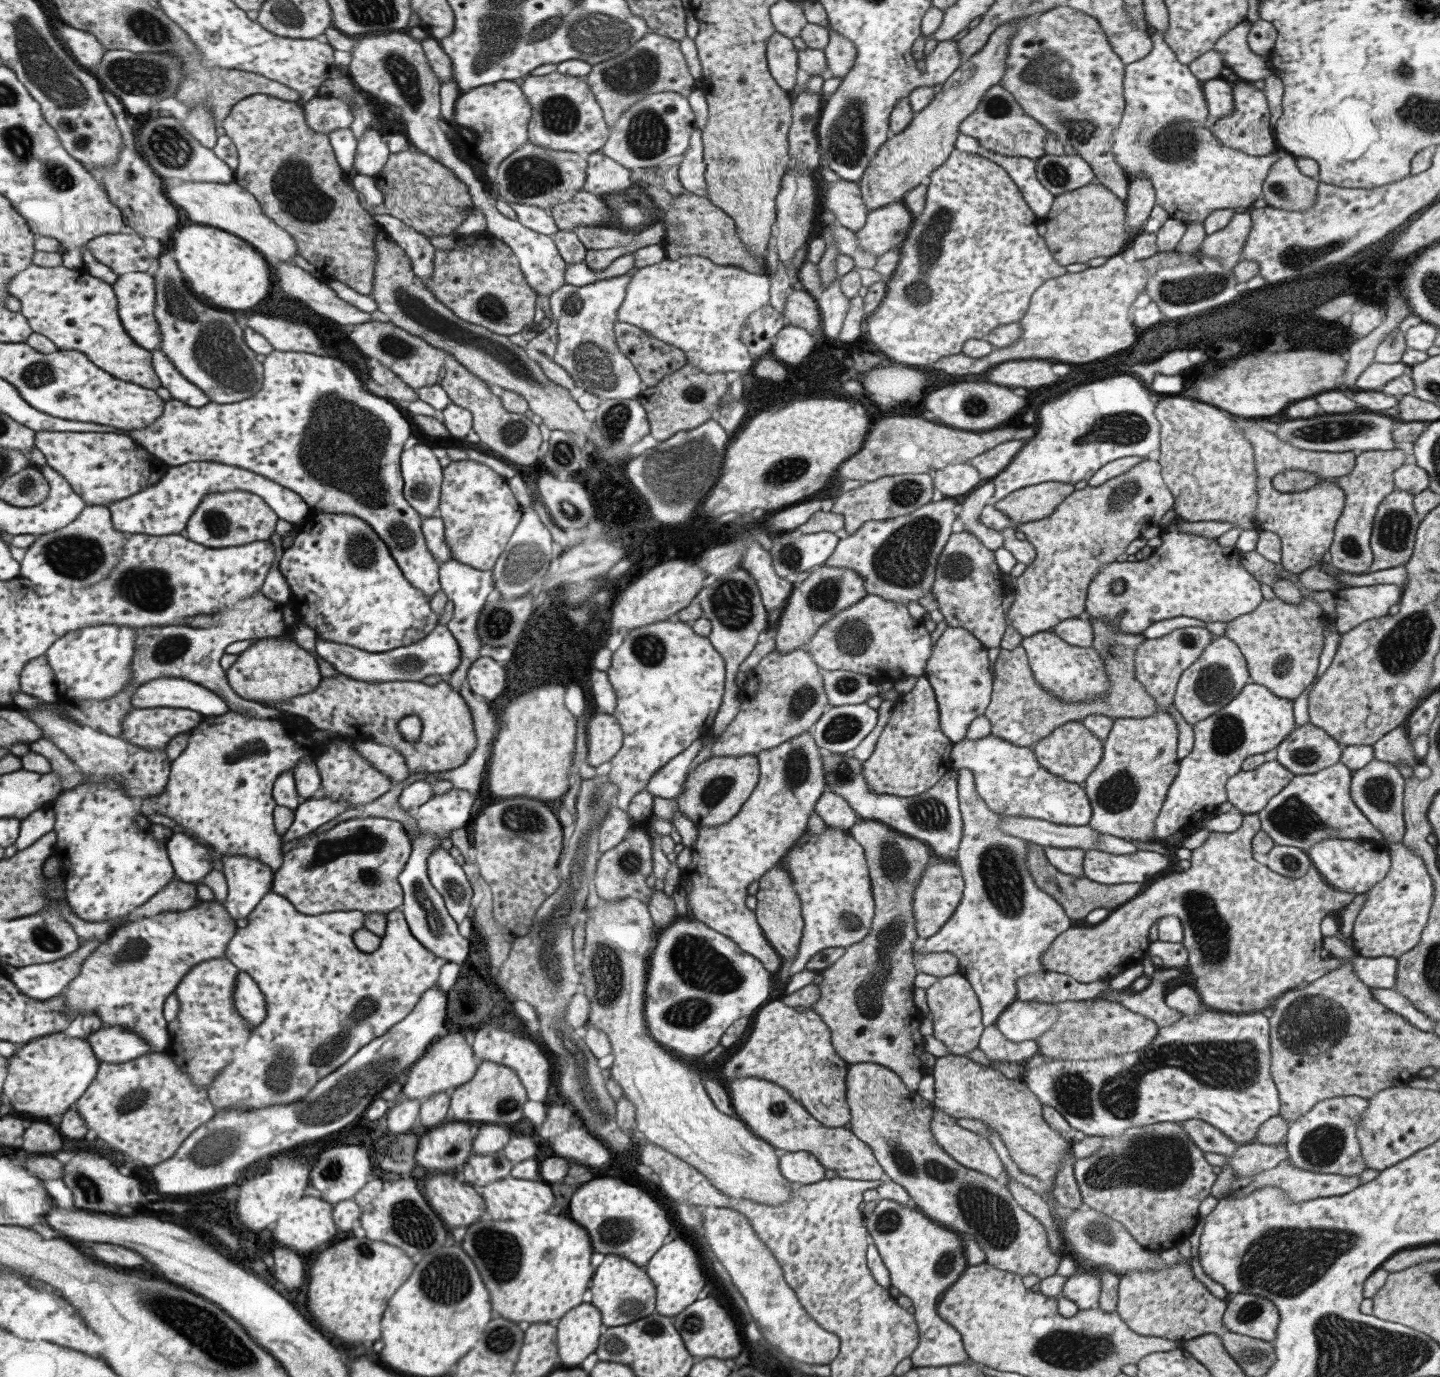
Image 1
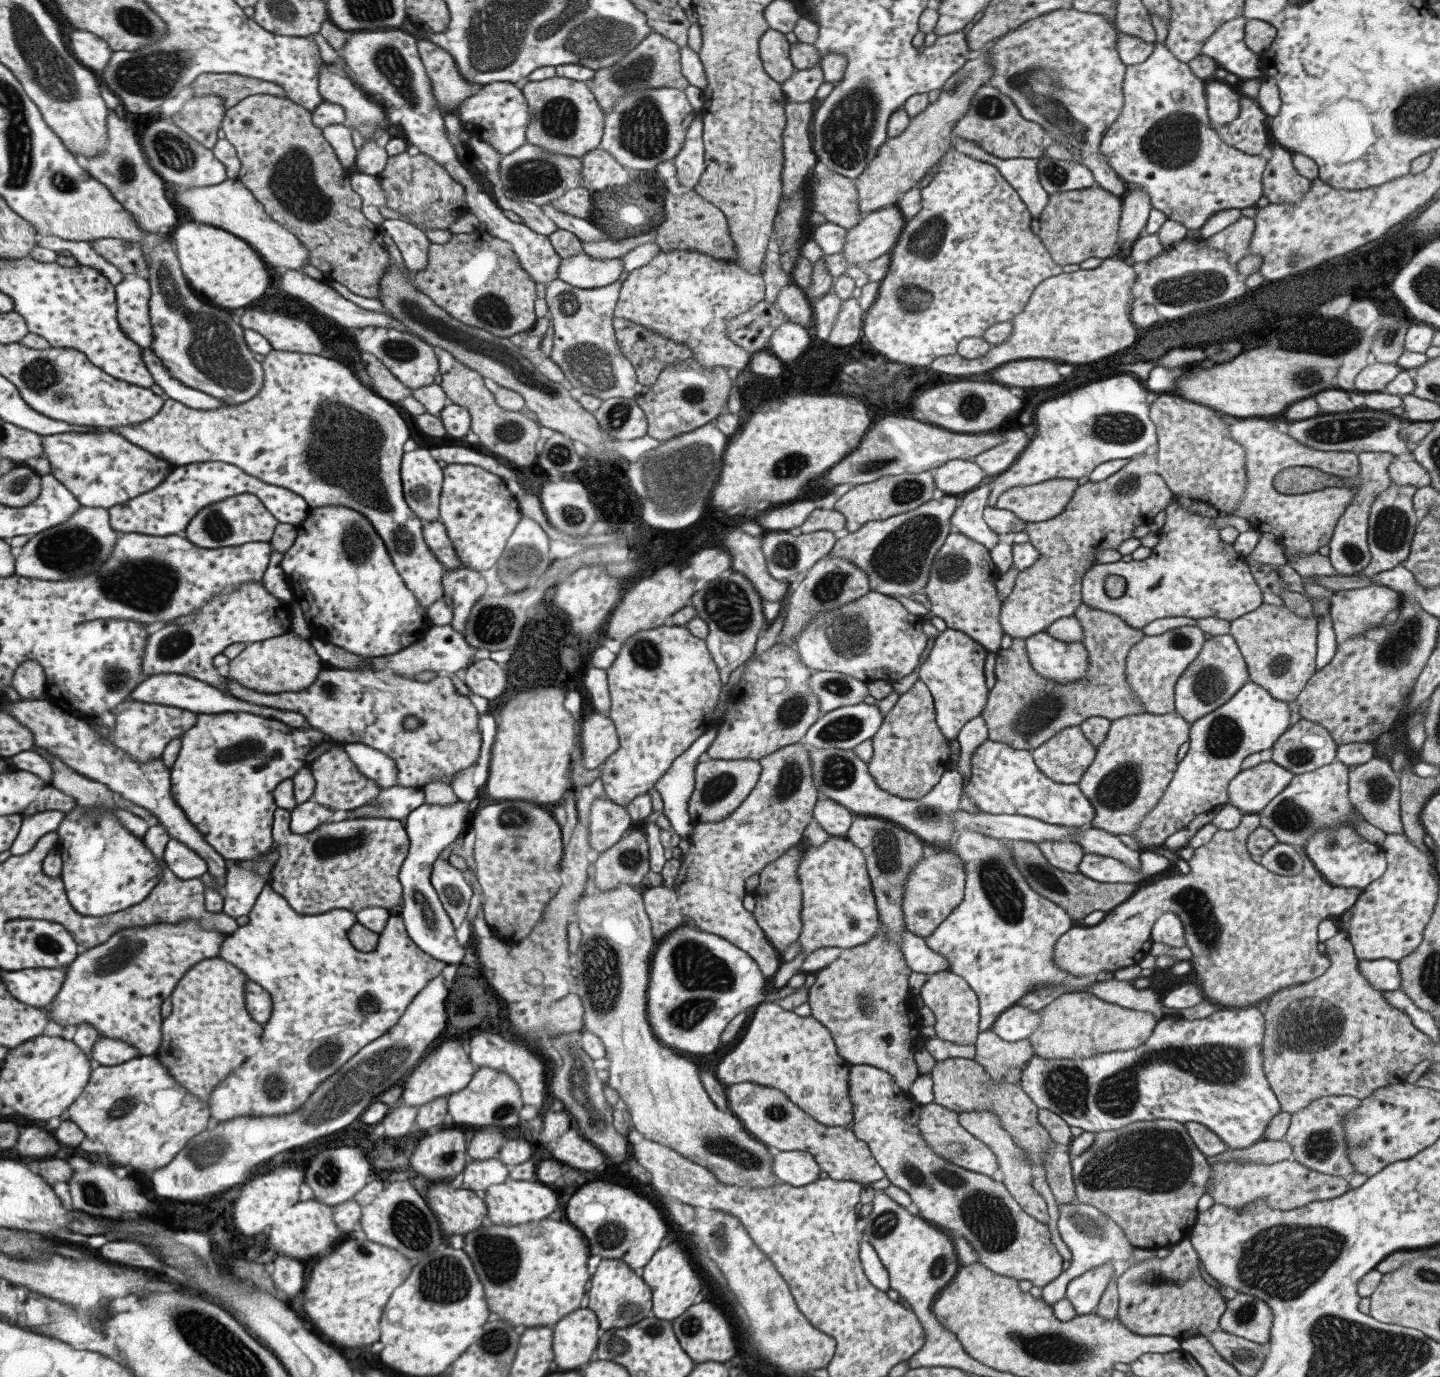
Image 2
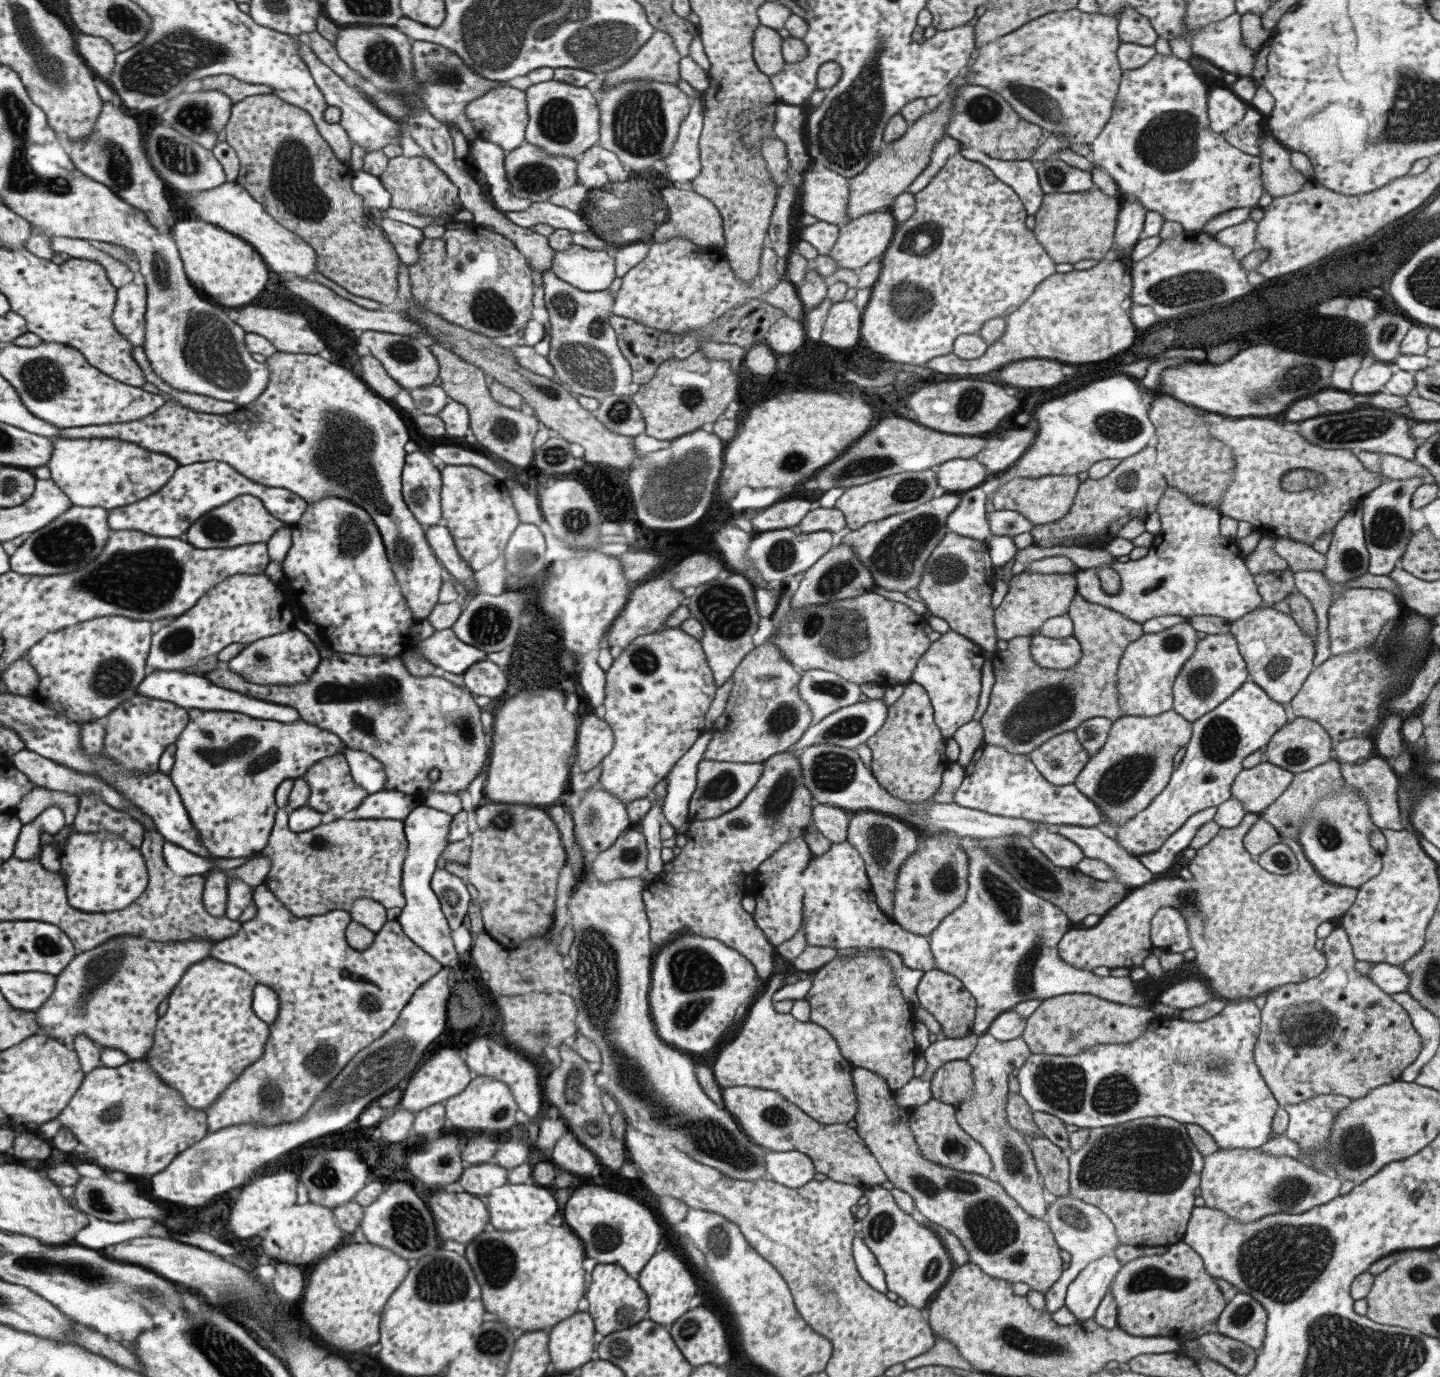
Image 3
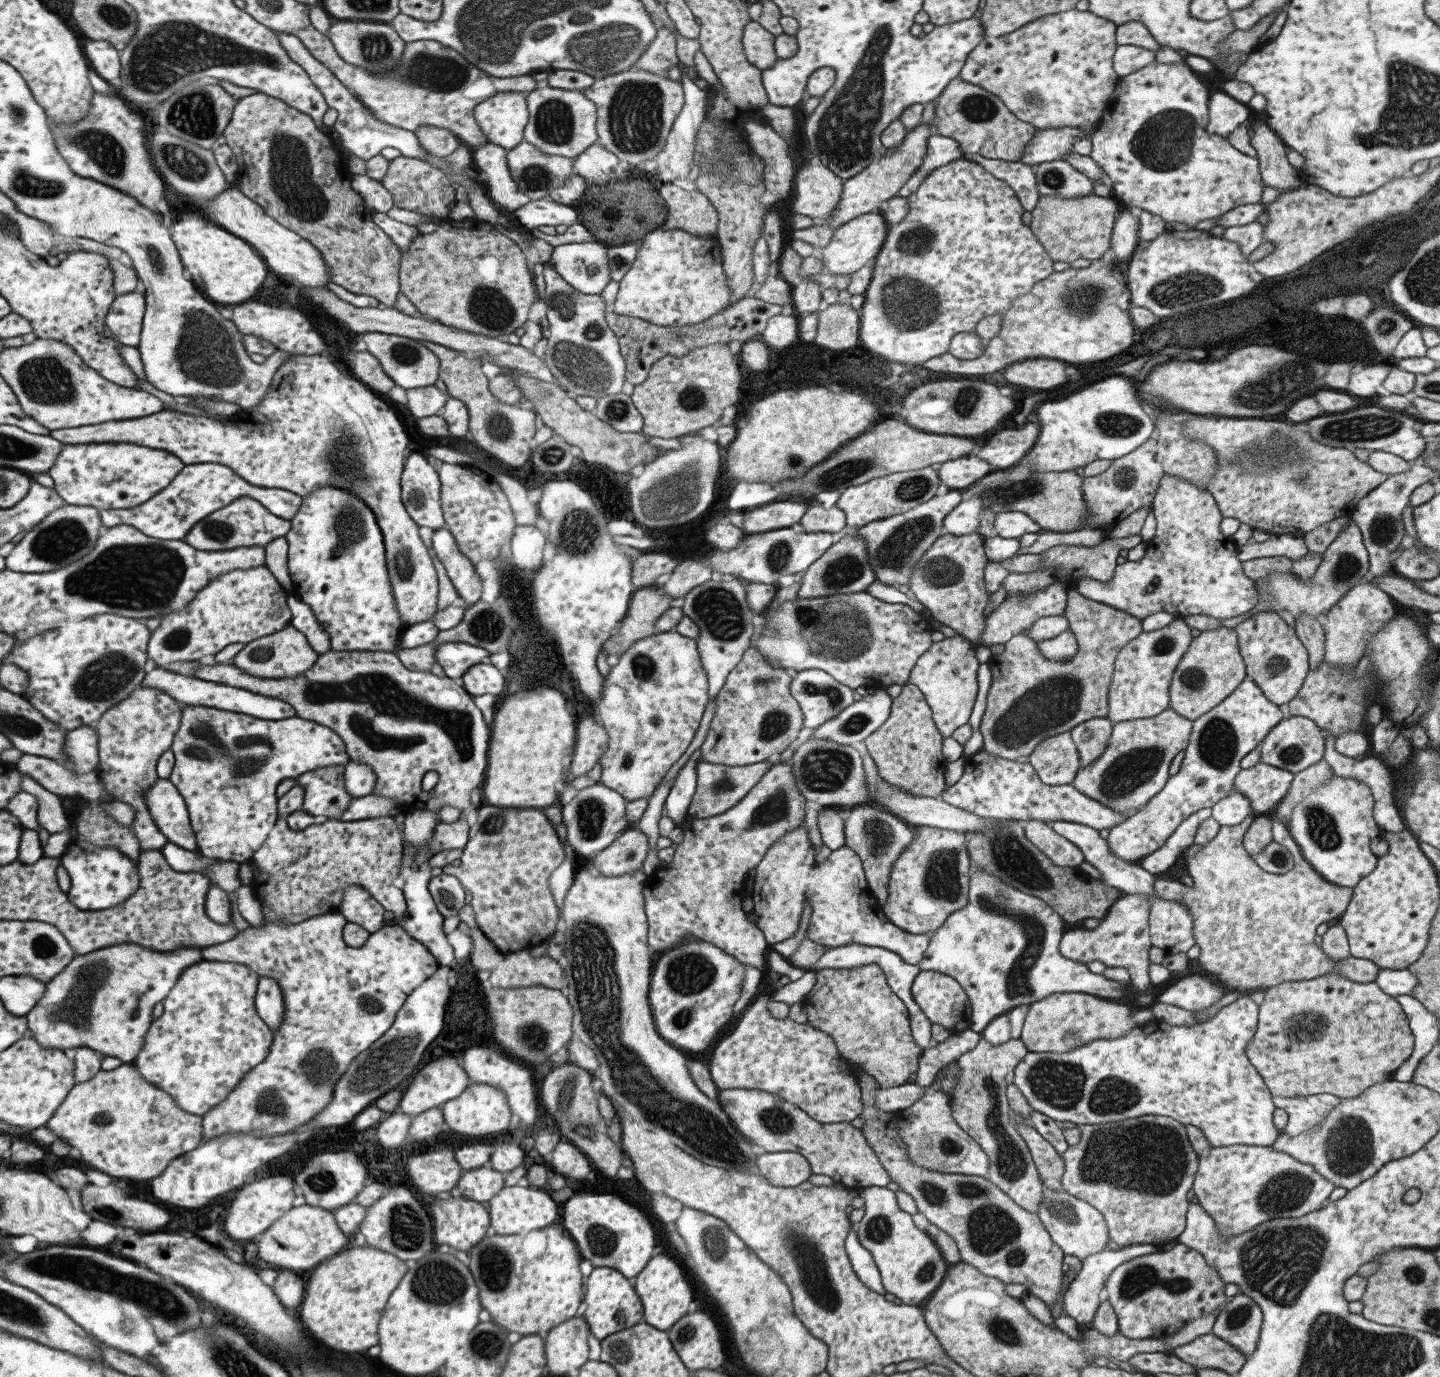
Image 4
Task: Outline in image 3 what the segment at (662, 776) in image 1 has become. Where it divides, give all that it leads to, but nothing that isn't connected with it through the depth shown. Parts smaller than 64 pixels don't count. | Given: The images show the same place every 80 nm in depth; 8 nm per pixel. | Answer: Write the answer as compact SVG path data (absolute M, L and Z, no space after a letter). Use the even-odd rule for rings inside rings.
M711 729L703 731L664 777L665 792L660 803L661 817L677 833L685 833L691 821L688 817L688 804L696 787L696 768L711 736Z

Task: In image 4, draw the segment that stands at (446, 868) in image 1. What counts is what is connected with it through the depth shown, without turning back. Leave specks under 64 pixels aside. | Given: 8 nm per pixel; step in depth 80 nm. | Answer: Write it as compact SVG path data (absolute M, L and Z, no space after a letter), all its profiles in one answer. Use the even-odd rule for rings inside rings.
M441 873L430 879L429 892L435 900L437 912L444 918L445 932L455 930L459 922L457 912L465 900L460 882L452 875Z

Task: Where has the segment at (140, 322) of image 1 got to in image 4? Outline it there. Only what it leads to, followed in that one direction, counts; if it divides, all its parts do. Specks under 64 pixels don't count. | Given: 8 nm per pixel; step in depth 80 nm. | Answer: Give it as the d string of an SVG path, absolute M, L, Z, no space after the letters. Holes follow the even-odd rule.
M128 292L116 298L106 324L124 345L138 347L144 330L146 311L146 293Z

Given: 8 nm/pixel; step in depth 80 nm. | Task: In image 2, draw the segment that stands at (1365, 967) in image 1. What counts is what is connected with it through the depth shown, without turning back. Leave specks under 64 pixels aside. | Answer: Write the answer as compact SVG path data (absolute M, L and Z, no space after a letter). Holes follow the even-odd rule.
M1387 959L1361 960L1358 962L1357 969L1373 989L1379 992L1400 991L1401 976L1399 975L1398 962L1391 962Z

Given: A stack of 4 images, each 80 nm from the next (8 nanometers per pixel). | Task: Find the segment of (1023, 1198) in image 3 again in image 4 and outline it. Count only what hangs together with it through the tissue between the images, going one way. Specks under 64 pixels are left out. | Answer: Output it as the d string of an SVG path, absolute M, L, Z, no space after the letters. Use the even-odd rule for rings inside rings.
M980 1038L972 1050L965 1052L965 1054L962 1054L955 1060L959 1065L960 1074L958 1074L958 1082L954 1086L953 1093L949 1095L948 1102L953 1120L957 1123L957 1126L963 1132L966 1132L987 1155L988 1171L984 1177L989 1182L995 1184L995 1186L998 1186L1017 1206L1020 1206L1027 1212L1035 1213L1042 1199L1041 1190L1043 1184L1030 1157L1027 1145L1017 1134L1016 1128L1011 1122L1007 1098L1005 1098L1007 1085L1005 1083L1005 1074L1014 1070L1015 1065L1027 1054L1027 1051L1025 1045L1019 1039L1008 1039L1003 1044L992 1045Z

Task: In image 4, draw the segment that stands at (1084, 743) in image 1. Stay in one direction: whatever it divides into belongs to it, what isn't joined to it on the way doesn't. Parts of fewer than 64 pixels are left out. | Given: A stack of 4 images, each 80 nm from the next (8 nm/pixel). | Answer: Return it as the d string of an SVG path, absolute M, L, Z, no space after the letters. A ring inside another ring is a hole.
M1070 731L1044 738L1025 757L1043 784L1071 784L1079 770L1079 755Z

